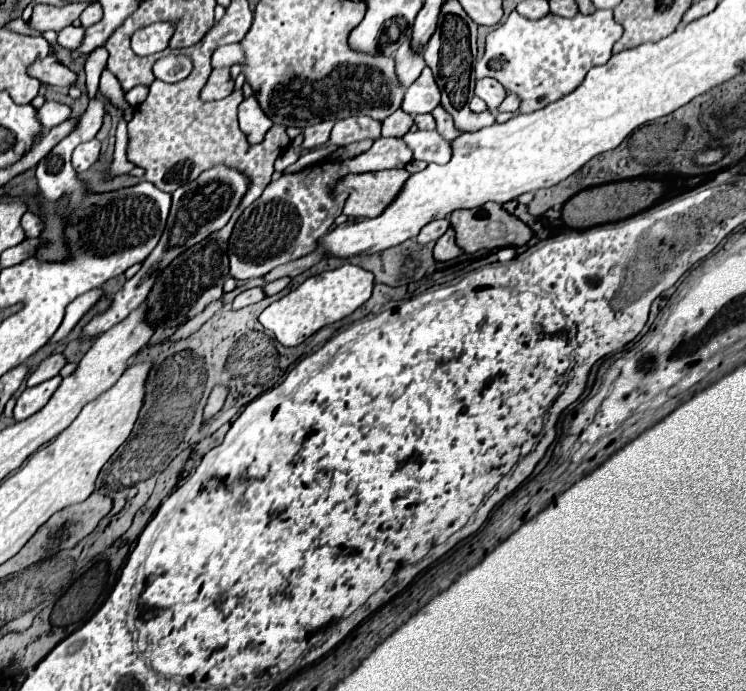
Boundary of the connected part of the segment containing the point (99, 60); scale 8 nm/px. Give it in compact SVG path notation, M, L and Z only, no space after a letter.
M99 46L97 50L93 50L93 54L87 56L85 60L85 74L87 74L87 94L89 98L97 96L99 87L99 76L101 70L107 66L107 50L103 46Z

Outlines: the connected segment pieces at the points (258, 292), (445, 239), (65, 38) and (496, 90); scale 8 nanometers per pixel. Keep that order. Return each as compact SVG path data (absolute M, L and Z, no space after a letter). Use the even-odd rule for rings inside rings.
M249 288L249 290L243 290L239 296L235 296L231 308L233 310L239 310L239 308L245 308L249 304L255 304L259 300L263 300L265 294L263 294L263 288Z
M453 226L449 228L449 232L445 232L445 234L437 240L433 254L435 254L435 260L439 260L439 262L453 260L453 258L457 258L457 256L461 254L461 248L455 244L455 230L453 230Z
M67 26L59 32L59 46L63 48L77 48L81 46L81 38L85 38L85 28L83 26Z
M481 78L475 82L475 94L487 102L489 110L495 110L503 98L505 98L505 88L497 82L497 80L491 80L491 78Z

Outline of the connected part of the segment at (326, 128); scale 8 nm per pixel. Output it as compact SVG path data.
M321 122L321 124L315 124L315 126L307 126L307 128L303 130L305 140L303 140L301 148L303 148L303 150L313 150L313 148L323 146L323 144L329 140L331 128L333 128L333 122Z

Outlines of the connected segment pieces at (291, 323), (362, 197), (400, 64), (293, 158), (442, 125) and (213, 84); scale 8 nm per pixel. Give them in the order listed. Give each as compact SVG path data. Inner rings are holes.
M343 264L337 270L321 272L317 276L307 278L299 288L291 290L271 306L267 306L259 322L275 334L275 338L283 346L297 346L317 330L321 330L327 324L333 324L349 314L353 314L361 304L365 304L371 296L373 290L373 274L365 268L355 266L355 264Z
M383 170L369 174L347 174L335 186L335 194L347 192L343 214L349 218L379 216L387 204L397 196L405 180L407 170Z
M409 42L401 44L395 54L395 72L397 72L397 80L401 82L401 86L409 88L415 82L415 78L421 74L423 68L425 68L423 56L413 54L409 48Z
M292 146L287 147L285 150L286 151L275 161L275 171L283 172L288 166L295 163L299 158L299 154L295 152Z
M437 106L431 114L433 114L435 120L437 120L437 132L439 132L445 140L453 140L453 138L457 138L457 136L461 134L461 132L453 126L453 118L445 112L443 106Z
M229 68L213 70L207 84L201 90L201 100L203 102L221 100L221 98L227 98L231 92L233 92L233 78L229 76Z

